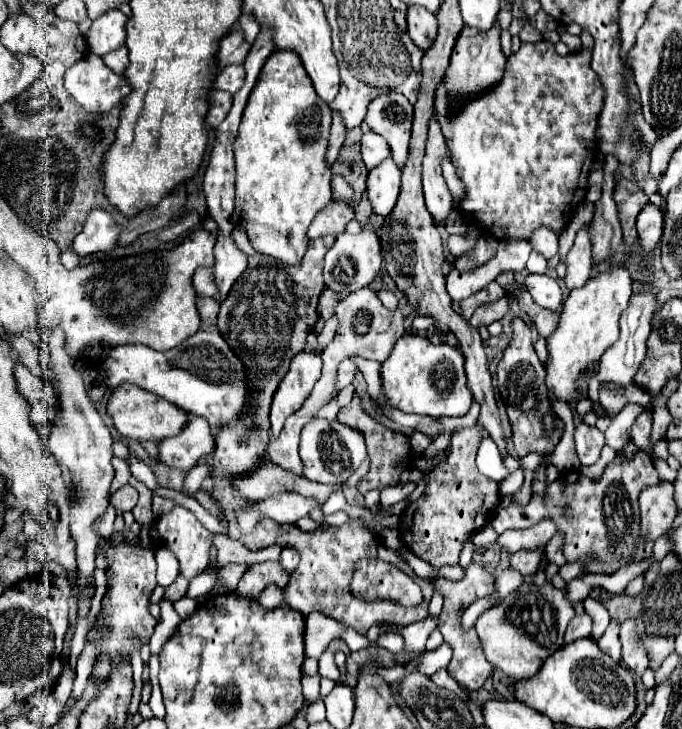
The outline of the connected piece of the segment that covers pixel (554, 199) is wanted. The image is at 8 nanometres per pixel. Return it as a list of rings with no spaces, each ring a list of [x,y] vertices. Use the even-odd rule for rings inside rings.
[[[542,39],[536,43],[522,43],[520,51],[516,55],[510,55],[508,63],[506,63],[506,71],[502,81],[490,89],[486,95],[468,101],[460,113],[456,115],[448,115],[446,113],[446,89],[444,83],[438,85],[436,89],[436,113],[438,113],[438,121],[442,125],[444,137],[446,137],[446,145],[448,145],[448,153],[454,161],[456,167],[456,175],[462,179],[462,183],[466,185],[466,197],[460,203],[460,209],[466,211],[478,225],[482,225],[480,229],[488,235],[494,235],[496,239],[530,239],[530,235],[538,229],[538,227],[550,227],[554,233],[562,233],[562,229],[566,227],[566,223],[572,219],[572,213],[576,209],[576,205],[584,199],[586,195],[586,185],[588,185],[588,171],[590,165],[594,163],[596,155],[598,155],[598,145],[596,145],[596,125],[598,125],[598,115],[604,107],[604,85],[600,81],[600,77],[590,69],[590,53],[592,49],[580,49],[578,53],[568,53],[568,55],[558,55],[554,51],[554,43]]]

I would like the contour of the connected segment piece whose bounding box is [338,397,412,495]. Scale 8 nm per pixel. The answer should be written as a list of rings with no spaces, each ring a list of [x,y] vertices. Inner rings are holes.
[[[354,397],[350,405],[346,405],[344,409],[340,409],[338,419],[340,419],[342,423],[346,423],[346,425],[356,425],[356,427],[360,427],[362,433],[364,433],[366,447],[368,447],[368,455],[370,455],[370,471],[368,471],[368,475],[358,483],[358,489],[360,489],[360,493],[364,495],[370,491],[370,489],[384,489],[384,487],[396,485],[400,473],[410,467],[412,449],[410,449],[410,445],[408,445],[408,437],[406,437],[406,435],[392,433],[390,429],[382,427],[382,425],[376,423],[370,415],[366,415],[366,413],[360,409],[358,403],[360,403],[360,399]]]

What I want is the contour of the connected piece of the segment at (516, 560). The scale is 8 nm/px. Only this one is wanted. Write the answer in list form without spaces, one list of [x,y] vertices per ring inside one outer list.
[[[520,549],[510,557],[510,567],[520,571],[522,575],[534,575],[540,569],[544,557],[546,557],[544,549]]]

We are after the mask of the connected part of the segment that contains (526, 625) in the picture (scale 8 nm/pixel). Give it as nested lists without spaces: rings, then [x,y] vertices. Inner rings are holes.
[[[546,581],[544,589],[534,583],[524,583],[518,591],[512,591],[498,609],[484,611],[476,621],[476,629],[486,659],[512,681],[524,681],[532,679],[540,671],[542,663],[564,645],[564,633],[574,615],[572,603],[562,591],[554,589],[550,581]]]

